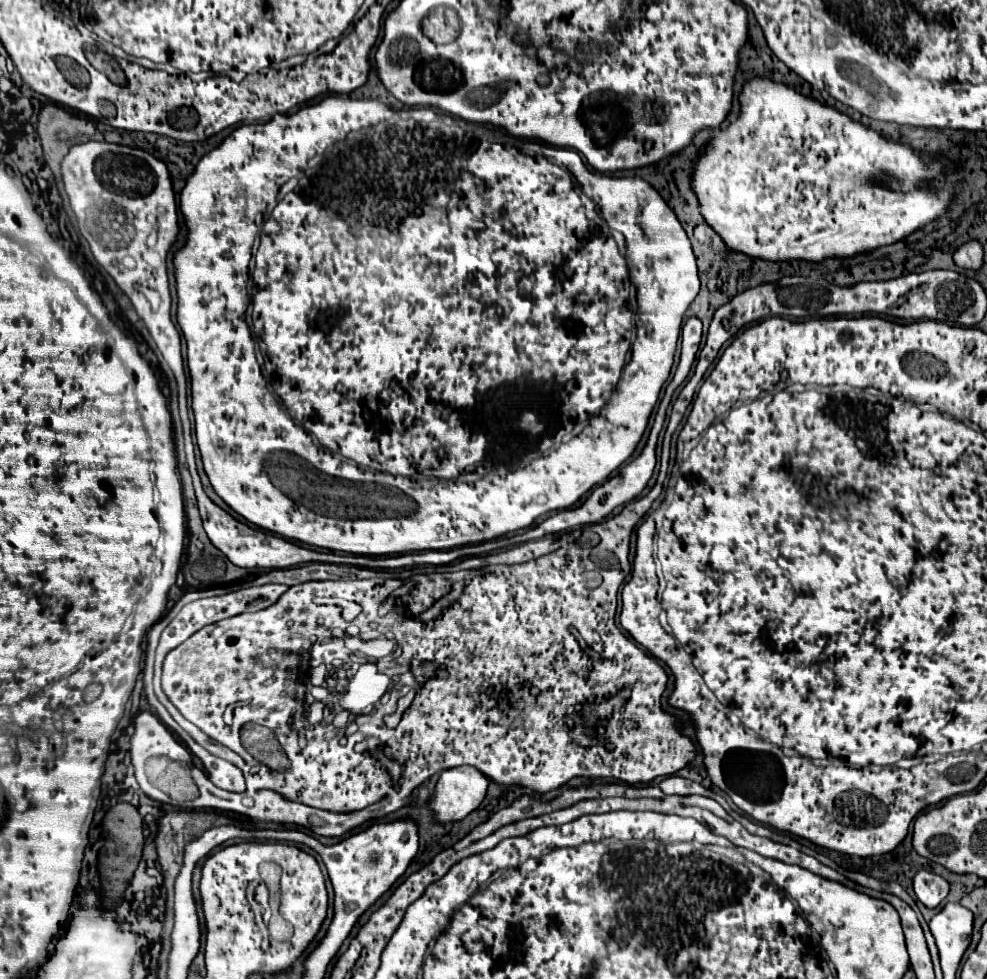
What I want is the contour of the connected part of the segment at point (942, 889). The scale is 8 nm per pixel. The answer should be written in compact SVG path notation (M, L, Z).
M918 871L914 877L914 893L930 909L938 907L946 899L948 891L950 891L950 885L940 875Z

